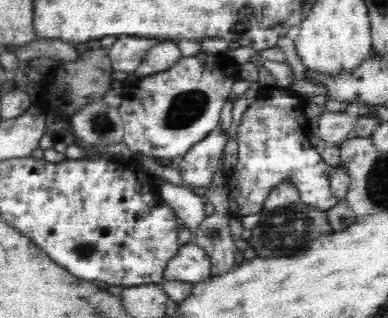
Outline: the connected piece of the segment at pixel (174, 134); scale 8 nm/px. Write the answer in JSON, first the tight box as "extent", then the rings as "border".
{"extent":[119,53,234,159],"border":[[[199,53],[181,57],[170,69],[143,77],[123,92],[119,108],[125,135],[124,143],[135,157],[174,159],[182,157],[190,145],[217,128],[220,111],[229,99],[234,77],[221,71],[218,60]]]}

